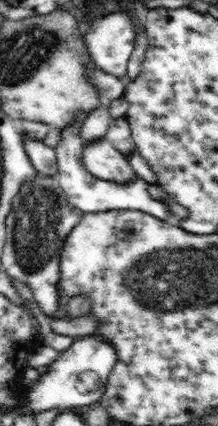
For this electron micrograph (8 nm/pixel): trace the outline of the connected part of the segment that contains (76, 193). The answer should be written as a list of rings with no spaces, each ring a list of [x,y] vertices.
[[[79,113],[71,124],[68,124],[62,131],[62,139],[56,144],[56,159],[59,172],[56,178],[59,187],[63,190],[69,205],[82,213],[104,212],[109,210],[139,209],[147,212],[163,222],[179,224],[181,220],[176,218],[170,208],[162,202],[151,198],[148,192],[148,182],[140,177],[137,180],[129,181],[129,184],[117,184],[116,182],[103,181],[93,177],[84,167],[82,152],[84,149],[83,139],[79,137],[82,122],[85,122],[85,113]]]

